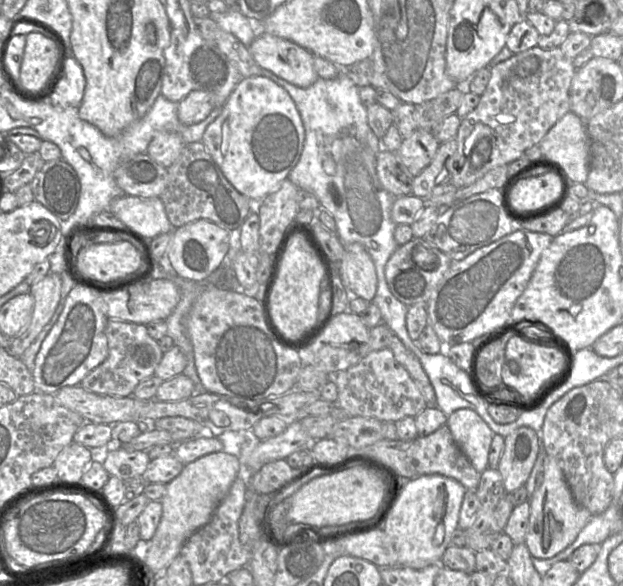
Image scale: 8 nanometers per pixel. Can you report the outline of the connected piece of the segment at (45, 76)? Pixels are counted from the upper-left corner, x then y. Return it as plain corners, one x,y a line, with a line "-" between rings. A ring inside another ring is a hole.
39,32
26,35
26,45
20,71
20,85
40,93
48,85
57,59
55,42

